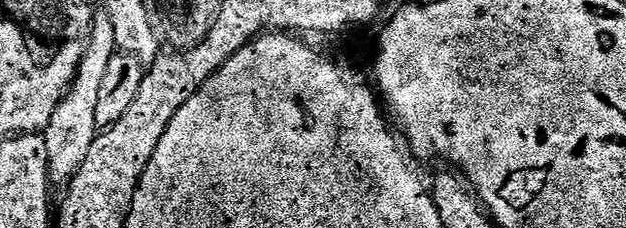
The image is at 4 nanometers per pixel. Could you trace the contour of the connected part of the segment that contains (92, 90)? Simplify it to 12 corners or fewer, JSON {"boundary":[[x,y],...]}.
{"boundary":[[107,16],[45,125],[54,187],[68,187],[99,127],[99,84],[117,50]]}

